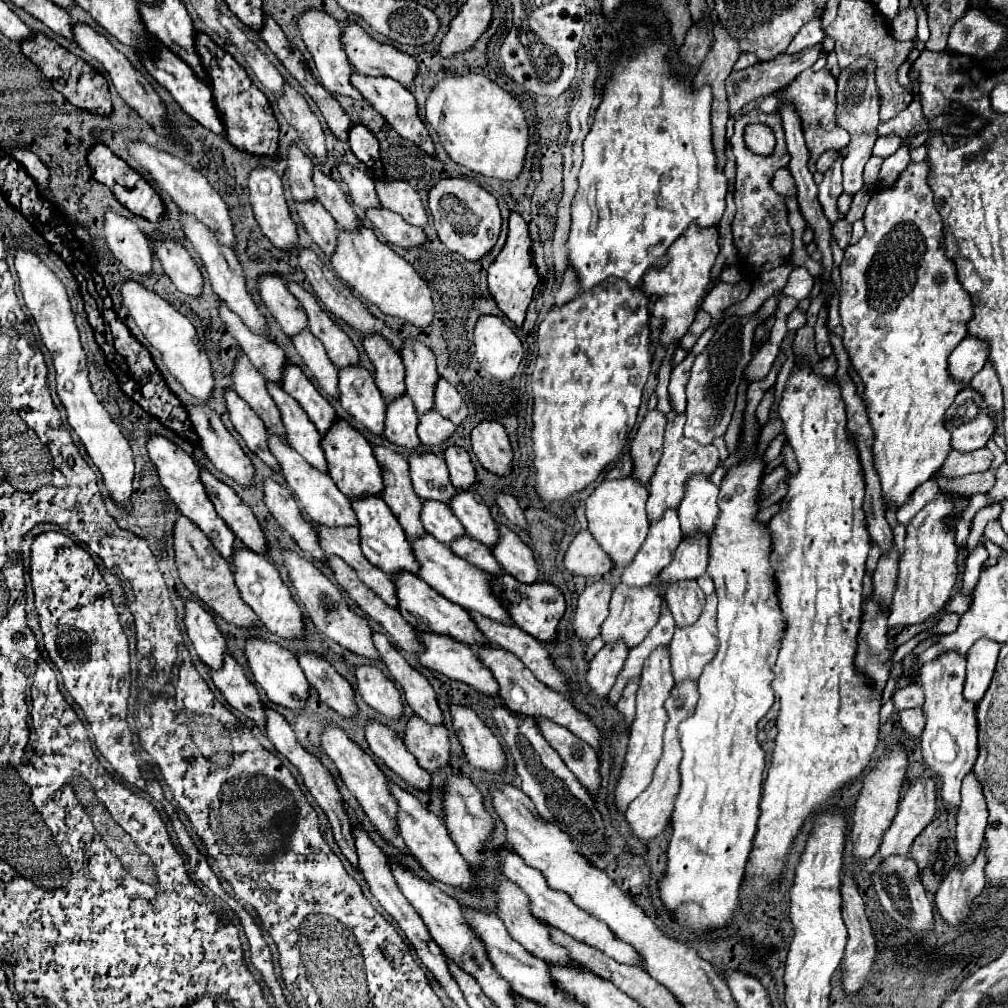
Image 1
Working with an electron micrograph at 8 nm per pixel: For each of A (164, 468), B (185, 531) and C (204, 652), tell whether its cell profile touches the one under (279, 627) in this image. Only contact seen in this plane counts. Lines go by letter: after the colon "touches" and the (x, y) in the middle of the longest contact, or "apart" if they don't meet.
A: touches (233, 554)
B: touches (242, 598)
C: apart

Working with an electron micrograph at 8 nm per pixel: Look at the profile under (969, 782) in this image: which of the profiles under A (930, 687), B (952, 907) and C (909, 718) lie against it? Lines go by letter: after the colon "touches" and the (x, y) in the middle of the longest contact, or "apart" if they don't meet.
A: touches (960, 789)
B: touches (973, 860)
C: apart

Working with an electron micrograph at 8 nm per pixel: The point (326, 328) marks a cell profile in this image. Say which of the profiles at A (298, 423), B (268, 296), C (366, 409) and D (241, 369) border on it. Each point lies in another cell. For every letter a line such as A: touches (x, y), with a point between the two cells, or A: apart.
A: apart
B: touches (300, 304)
C: touches (349, 366)
D: apart

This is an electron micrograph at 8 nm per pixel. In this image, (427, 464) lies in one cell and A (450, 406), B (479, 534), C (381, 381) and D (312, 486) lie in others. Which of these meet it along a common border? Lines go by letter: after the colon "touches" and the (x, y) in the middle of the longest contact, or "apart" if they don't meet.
A: apart
B: touches (452, 497)
C: apart
D: apart

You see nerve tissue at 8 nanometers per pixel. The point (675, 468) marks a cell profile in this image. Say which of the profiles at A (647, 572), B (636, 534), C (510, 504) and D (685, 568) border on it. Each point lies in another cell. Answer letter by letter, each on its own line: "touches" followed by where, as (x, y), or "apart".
A: touches (662, 514)
B: touches (646, 503)
C: apart
D: apart

